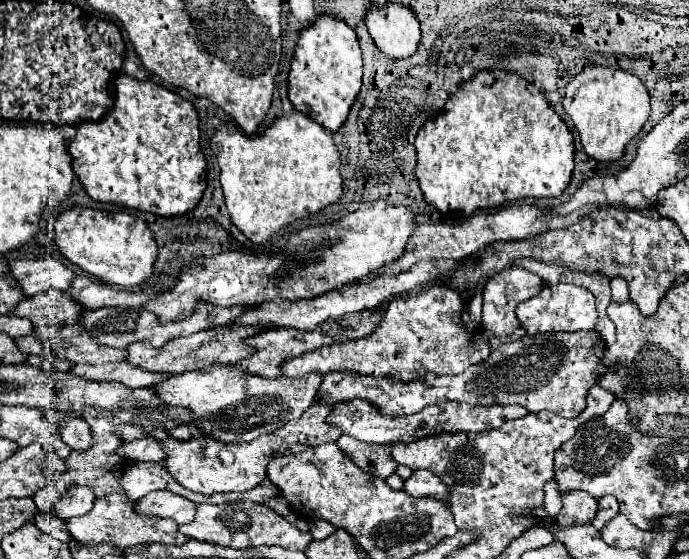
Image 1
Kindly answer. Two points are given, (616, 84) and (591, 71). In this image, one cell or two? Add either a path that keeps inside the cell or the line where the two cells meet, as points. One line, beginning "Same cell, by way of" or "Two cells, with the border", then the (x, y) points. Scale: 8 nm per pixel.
Same cell, by way of (604, 76)

